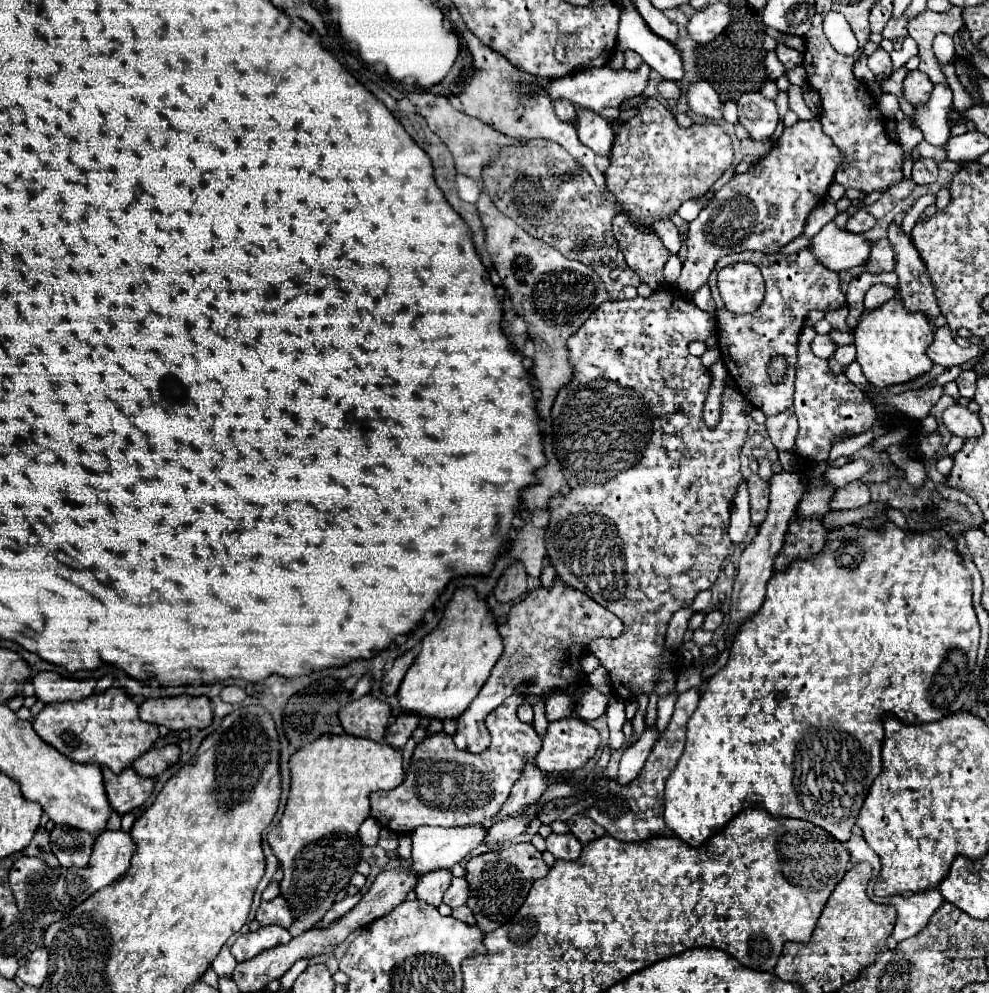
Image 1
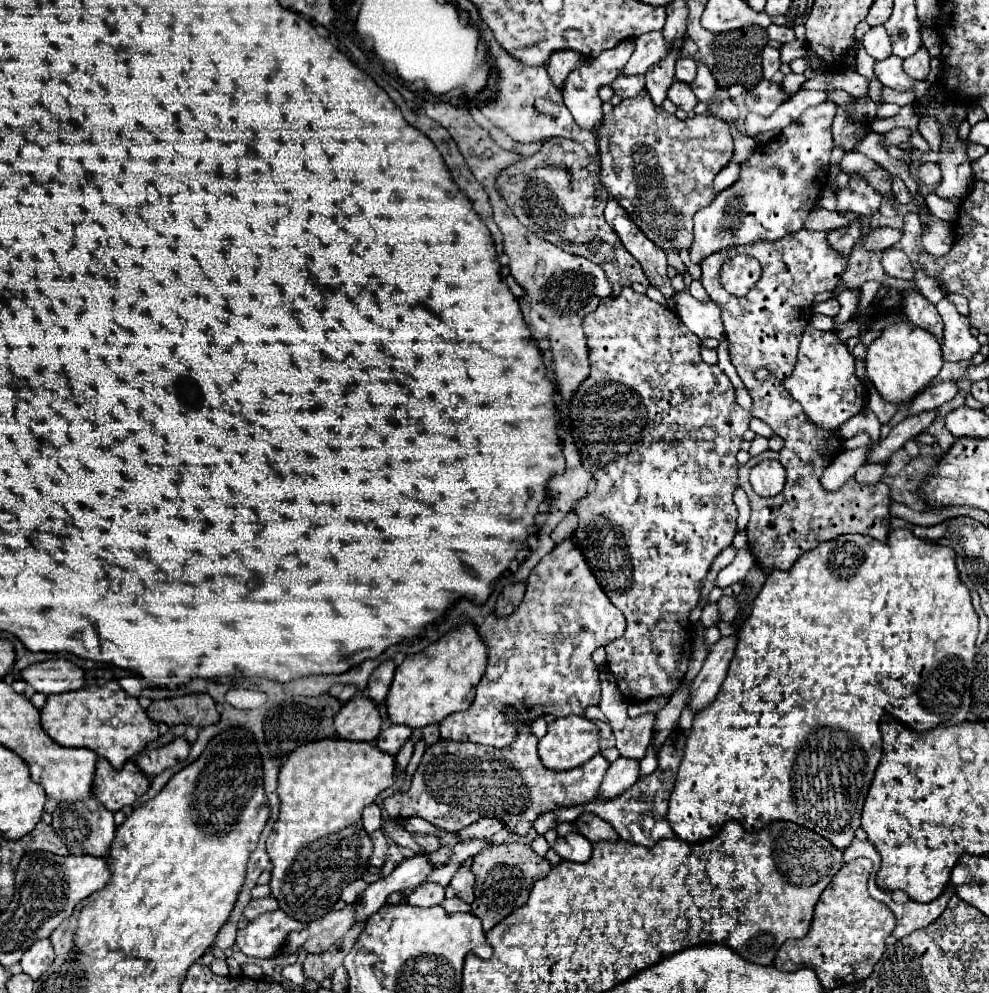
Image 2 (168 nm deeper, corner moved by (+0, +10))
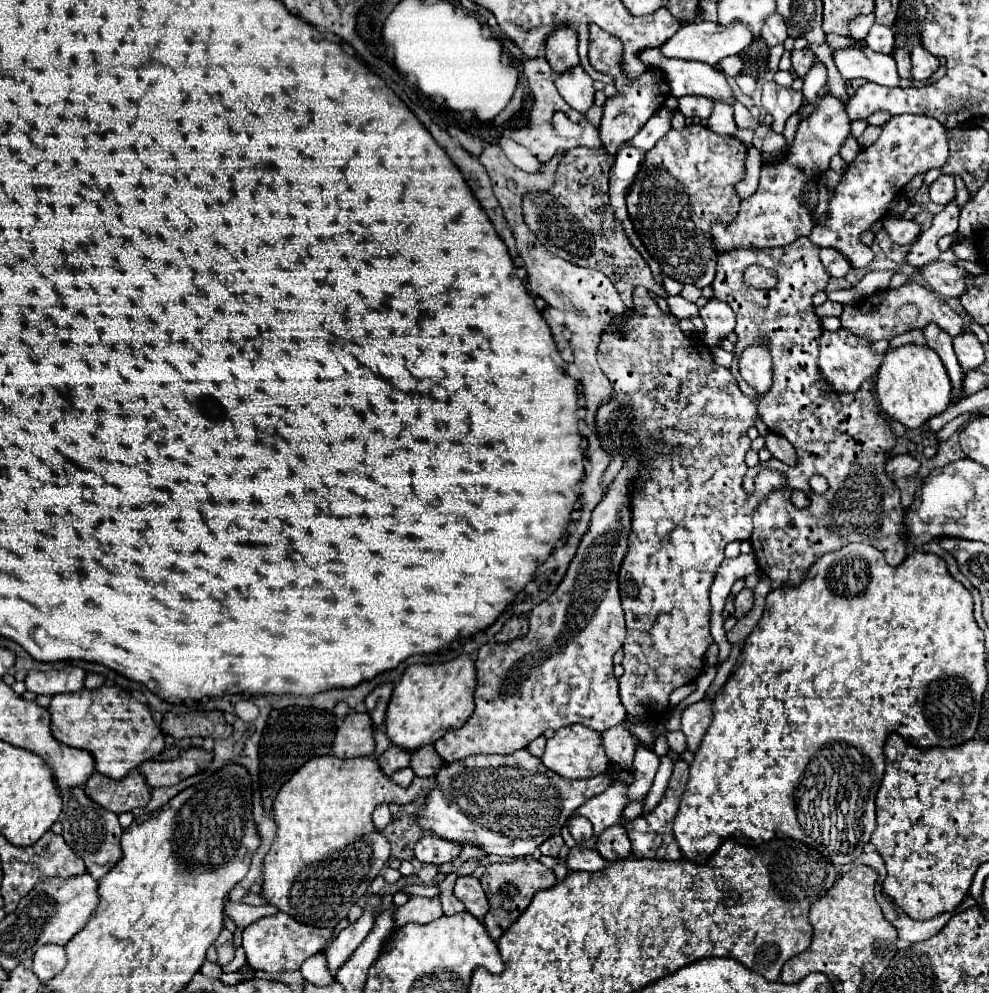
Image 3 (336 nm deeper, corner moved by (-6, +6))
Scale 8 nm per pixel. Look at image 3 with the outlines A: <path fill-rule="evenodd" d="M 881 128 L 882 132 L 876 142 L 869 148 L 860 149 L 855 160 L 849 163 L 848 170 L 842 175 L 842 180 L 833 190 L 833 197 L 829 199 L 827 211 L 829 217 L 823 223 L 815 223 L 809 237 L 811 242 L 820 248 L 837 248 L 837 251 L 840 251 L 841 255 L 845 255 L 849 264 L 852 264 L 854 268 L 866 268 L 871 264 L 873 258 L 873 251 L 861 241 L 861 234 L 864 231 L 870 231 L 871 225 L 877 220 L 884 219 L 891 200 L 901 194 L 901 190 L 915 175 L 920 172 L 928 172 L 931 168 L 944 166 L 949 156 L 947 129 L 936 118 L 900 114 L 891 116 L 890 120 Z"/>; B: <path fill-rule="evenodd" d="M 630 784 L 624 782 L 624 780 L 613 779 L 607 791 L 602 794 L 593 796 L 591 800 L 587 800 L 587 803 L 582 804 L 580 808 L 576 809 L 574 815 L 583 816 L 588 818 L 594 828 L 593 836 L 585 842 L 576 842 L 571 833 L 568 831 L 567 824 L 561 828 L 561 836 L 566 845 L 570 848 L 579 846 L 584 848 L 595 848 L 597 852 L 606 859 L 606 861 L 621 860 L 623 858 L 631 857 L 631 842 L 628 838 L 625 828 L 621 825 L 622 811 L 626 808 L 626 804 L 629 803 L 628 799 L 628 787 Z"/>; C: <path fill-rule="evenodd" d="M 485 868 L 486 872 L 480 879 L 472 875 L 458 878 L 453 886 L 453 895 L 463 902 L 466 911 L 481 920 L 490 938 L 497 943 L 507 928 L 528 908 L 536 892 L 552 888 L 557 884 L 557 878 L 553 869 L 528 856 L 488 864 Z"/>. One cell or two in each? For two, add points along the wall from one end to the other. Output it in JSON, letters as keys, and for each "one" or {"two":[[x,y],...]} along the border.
{"A":"one","B":{"two":[[619,822],[608,826],[596,838],[595,847]]},"C":{"two":[[479,879],[488,903],[487,911],[481,920]]}}

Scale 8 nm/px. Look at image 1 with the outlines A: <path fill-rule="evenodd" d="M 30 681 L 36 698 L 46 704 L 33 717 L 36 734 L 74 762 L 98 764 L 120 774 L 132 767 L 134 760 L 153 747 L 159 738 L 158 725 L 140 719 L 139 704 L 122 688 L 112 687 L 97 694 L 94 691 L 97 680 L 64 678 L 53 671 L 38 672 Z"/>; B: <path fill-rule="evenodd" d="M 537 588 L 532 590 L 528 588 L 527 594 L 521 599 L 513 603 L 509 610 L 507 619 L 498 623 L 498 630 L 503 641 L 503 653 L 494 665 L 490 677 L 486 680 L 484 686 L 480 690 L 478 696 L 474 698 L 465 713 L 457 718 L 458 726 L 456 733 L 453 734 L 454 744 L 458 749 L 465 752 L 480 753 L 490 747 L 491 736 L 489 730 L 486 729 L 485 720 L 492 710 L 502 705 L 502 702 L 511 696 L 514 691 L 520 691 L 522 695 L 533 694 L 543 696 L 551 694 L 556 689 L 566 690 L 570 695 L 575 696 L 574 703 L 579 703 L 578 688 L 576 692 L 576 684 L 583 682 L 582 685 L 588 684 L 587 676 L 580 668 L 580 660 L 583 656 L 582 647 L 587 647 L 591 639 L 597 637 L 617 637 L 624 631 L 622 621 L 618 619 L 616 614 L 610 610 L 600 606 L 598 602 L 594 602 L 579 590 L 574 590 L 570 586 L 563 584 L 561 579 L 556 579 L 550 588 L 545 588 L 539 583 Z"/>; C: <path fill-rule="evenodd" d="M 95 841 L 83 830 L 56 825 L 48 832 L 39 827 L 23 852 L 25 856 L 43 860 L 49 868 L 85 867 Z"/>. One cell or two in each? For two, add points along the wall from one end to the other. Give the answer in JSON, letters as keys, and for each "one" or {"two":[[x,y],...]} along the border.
{"A":{"two":[[94,693],[78,700],[54,701],[46,704]]},"B":"one","C":{"two":[[50,832],[51,852],[61,865]]}}

